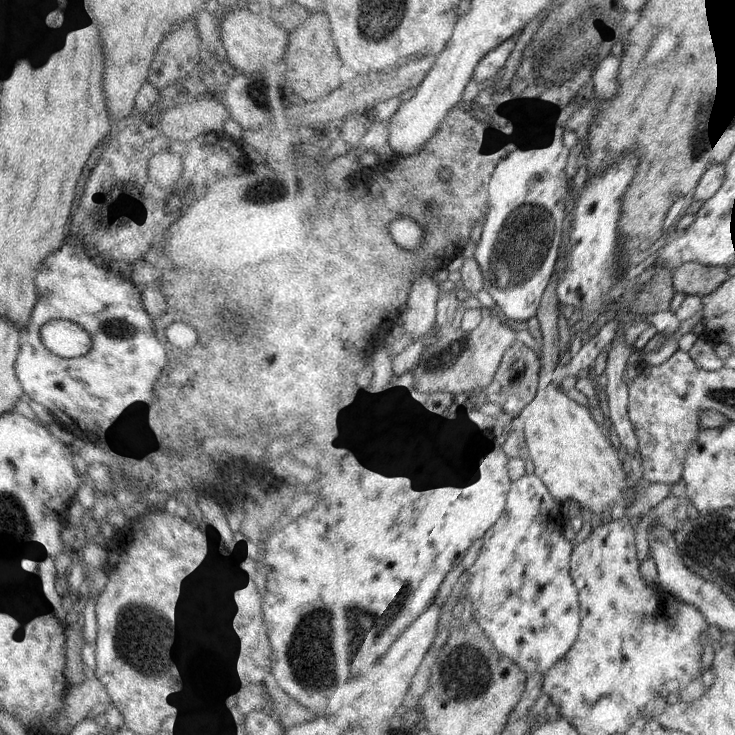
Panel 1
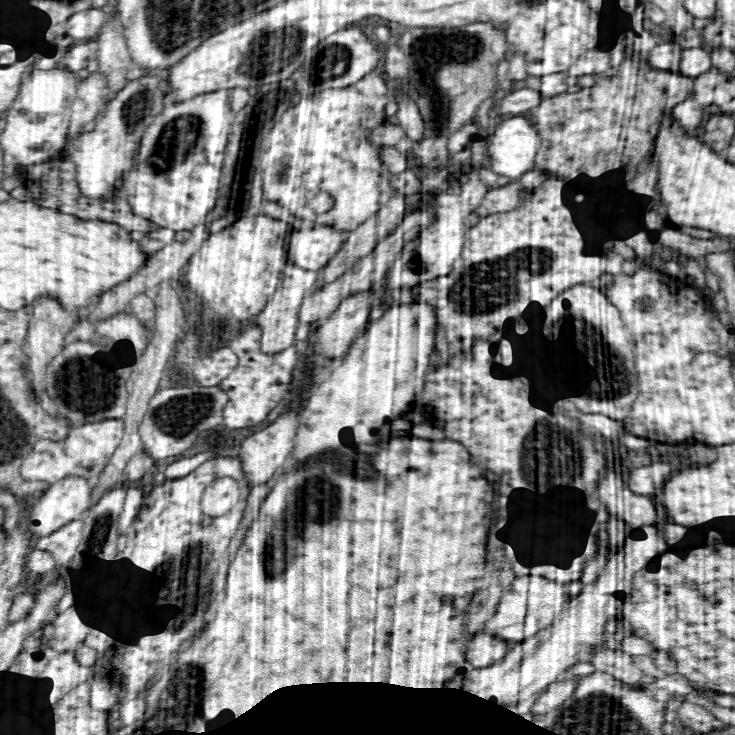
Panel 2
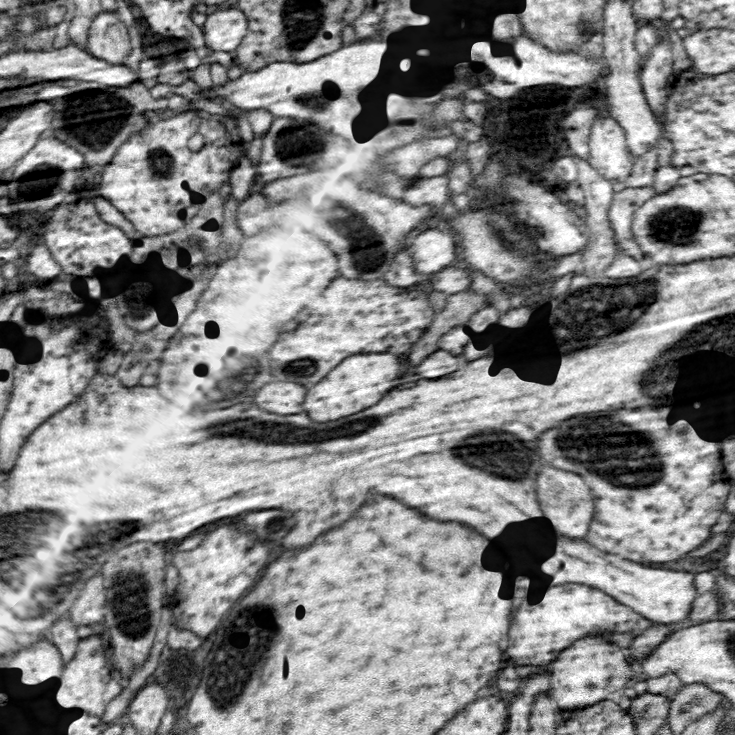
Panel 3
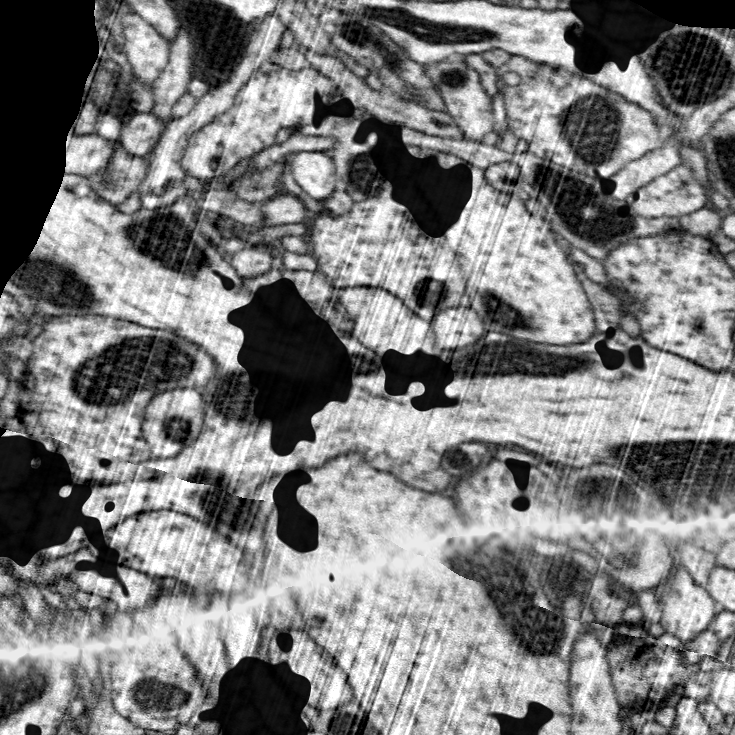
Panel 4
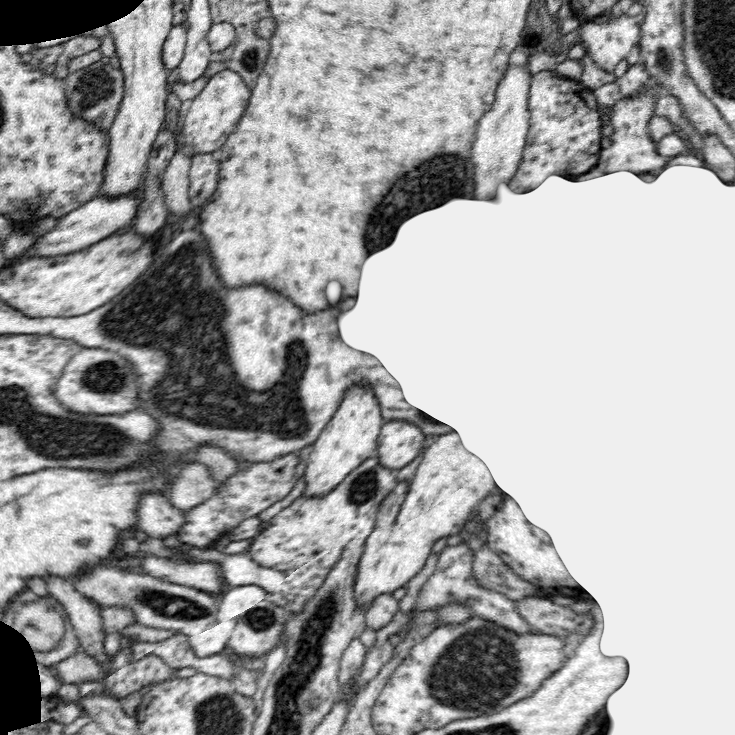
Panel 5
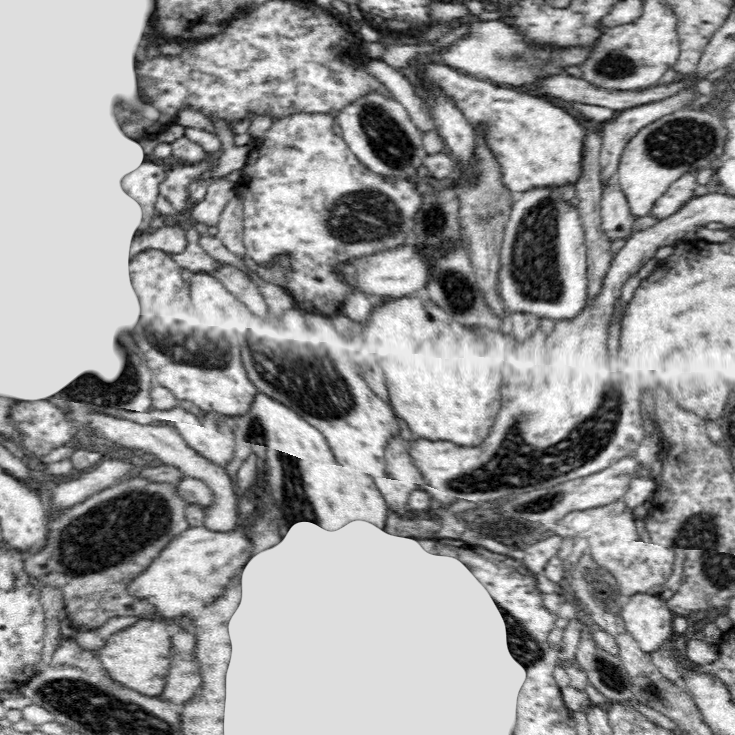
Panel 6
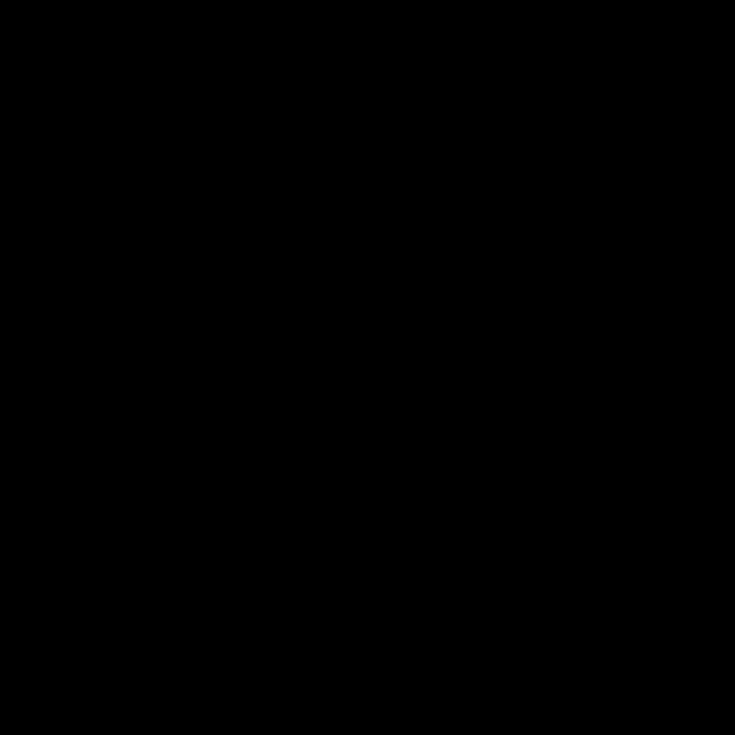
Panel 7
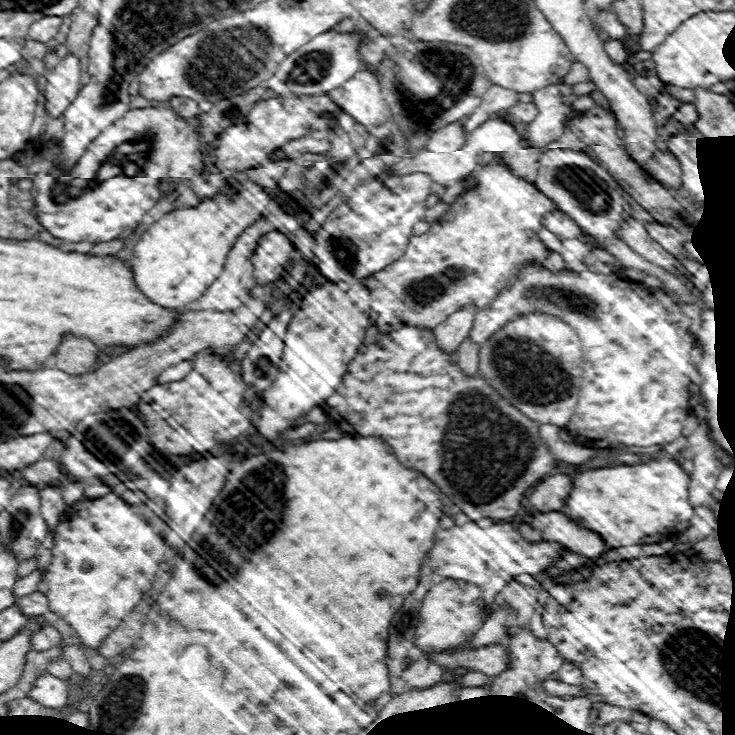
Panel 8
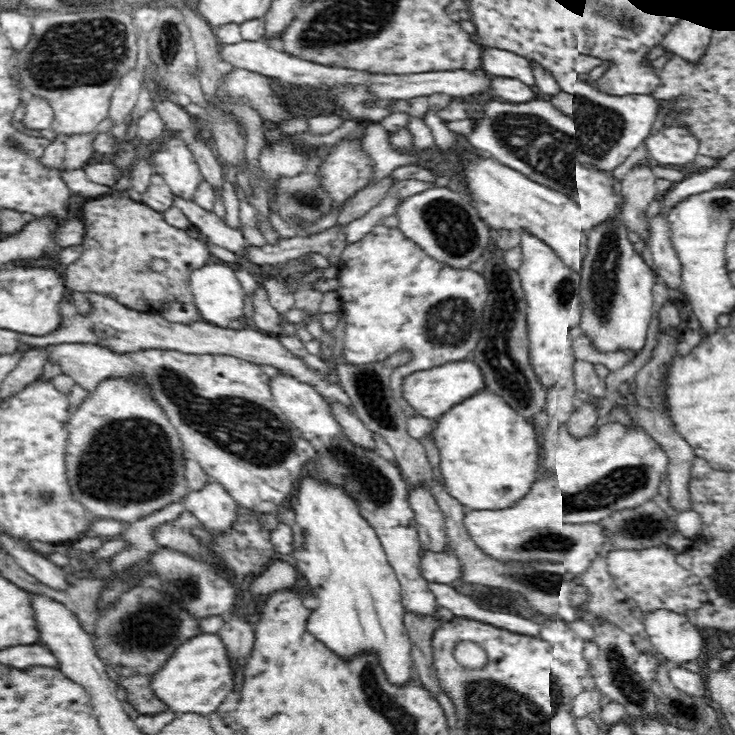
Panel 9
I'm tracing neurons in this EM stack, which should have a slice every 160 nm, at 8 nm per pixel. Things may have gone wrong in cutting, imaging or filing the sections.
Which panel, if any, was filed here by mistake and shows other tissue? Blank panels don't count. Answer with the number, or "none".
1

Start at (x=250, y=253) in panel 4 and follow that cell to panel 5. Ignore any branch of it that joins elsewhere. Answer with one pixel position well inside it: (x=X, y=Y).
(x=158, y=517)

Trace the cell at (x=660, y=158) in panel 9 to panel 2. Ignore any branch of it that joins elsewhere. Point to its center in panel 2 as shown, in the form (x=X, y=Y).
(x=86, y=24)

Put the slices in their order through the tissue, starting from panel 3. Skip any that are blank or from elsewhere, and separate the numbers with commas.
3, 4, 5, 8, 2, 9, 6

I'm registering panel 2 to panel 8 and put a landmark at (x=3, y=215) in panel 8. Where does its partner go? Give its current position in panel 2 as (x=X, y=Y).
(x=71, y=195)

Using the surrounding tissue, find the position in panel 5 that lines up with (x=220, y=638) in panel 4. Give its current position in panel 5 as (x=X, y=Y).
(x=152, y=145)

